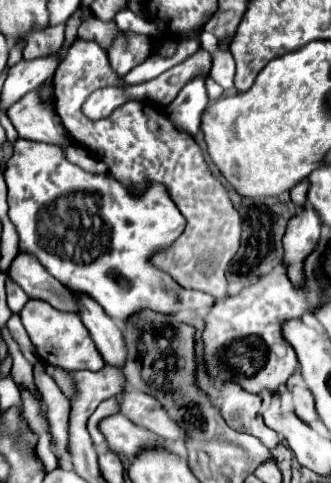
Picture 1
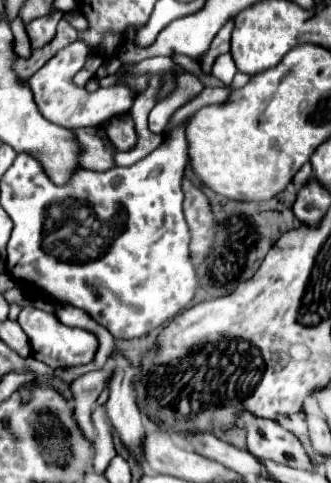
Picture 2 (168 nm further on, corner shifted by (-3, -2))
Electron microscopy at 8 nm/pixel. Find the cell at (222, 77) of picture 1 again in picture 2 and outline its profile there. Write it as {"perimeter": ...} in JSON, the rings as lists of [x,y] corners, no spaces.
{"perimeter":[[[223,54],[223,56],[219,56],[217,60],[215,60],[215,64],[213,64],[213,72],[211,72],[217,80],[221,80],[223,84],[231,84],[231,80],[233,80],[233,76],[237,74],[237,68],[235,68],[235,64],[233,64],[233,58],[229,56],[229,54]]]}

